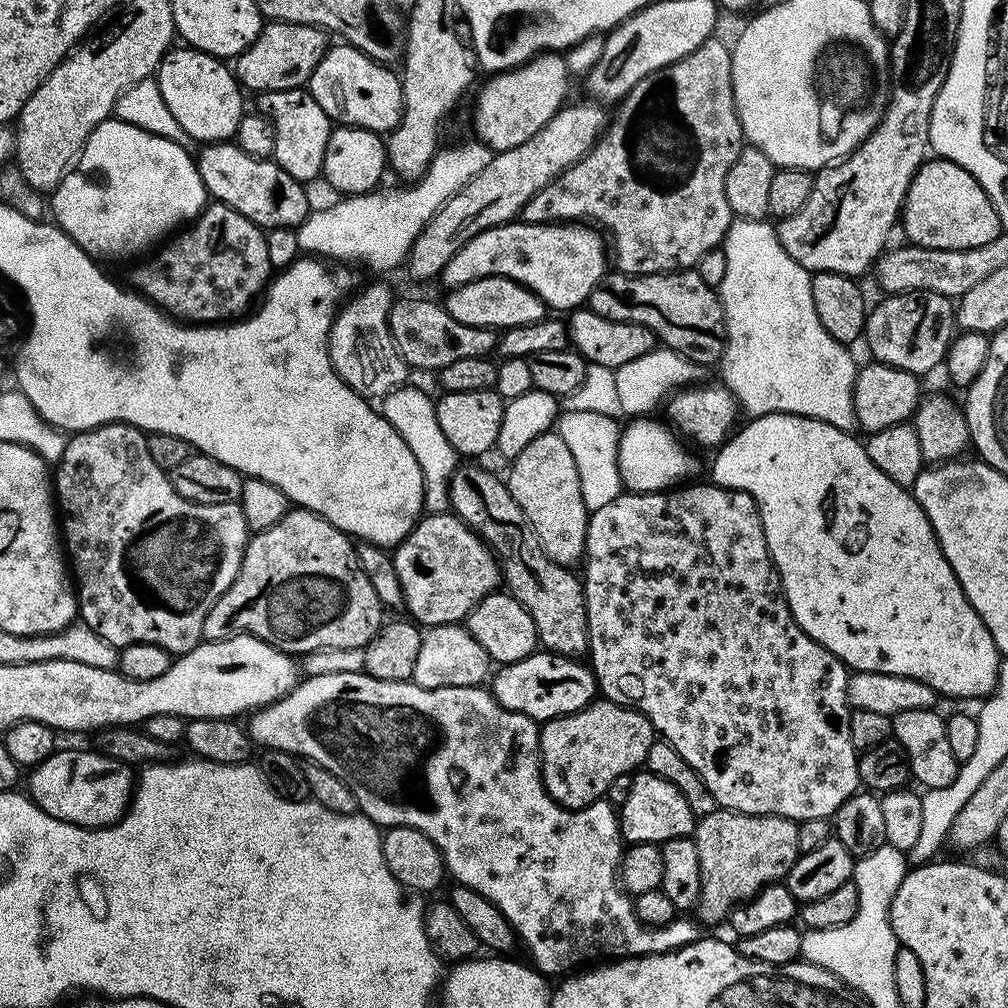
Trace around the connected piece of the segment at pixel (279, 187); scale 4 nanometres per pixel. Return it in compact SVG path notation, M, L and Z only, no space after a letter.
M217 142L201 147L201 149L200 156L198 152L200 177L204 183L204 189L207 190L213 201L238 210L238 214L250 218L250 222L254 222L259 228L265 230L271 230L271 228L290 228L292 230L309 216L308 192L304 189L307 187L301 181L290 178L290 174L286 174L286 170L282 170L276 165L275 159L251 156L249 152L243 152L235 142Z

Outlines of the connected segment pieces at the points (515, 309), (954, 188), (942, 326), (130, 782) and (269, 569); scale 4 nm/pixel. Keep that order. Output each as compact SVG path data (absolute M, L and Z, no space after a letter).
M487 276L463 284L461 288L451 289L447 295L448 297L443 297L442 303L450 318L466 326L507 330L522 327L524 324L538 323L546 316L545 304L531 290L522 286L517 280L505 276Z
M939 158L925 159L908 187L902 228L917 248L962 250L986 246L1001 234L1000 219L982 186L962 166Z
M898 292L883 297L881 304L872 304L868 313L868 321L864 323L863 343L868 343L872 351L871 359L878 364L887 364L889 368L897 368L901 374L920 374L916 372L932 372L943 365L948 355L948 345L954 339L954 304L951 299L937 292Z
M57 750L50 758L46 758L41 764L31 769L26 792L36 805L46 814L54 818L64 820L68 824L76 824L80 828L107 828L116 823L128 810L132 802L134 791L134 772L129 765L120 760L112 760L101 752L89 750L89 752L63 752Z
M293 507L274 526L249 539L236 580L206 614L204 640L226 640L229 636L256 636L280 652L316 652L319 648L363 649L382 623L382 605L363 572L357 545L348 533L338 530L309 508Z

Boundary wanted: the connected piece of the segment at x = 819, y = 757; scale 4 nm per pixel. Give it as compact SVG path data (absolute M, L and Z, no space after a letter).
M711 482L692 484L689 488L679 488L659 492L642 492L639 494L625 491L618 498L614 498L614 502L606 502L606 506L602 506L588 517L588 529L586 530L586 542L584 543L584 554L582 557L582 569L584 568L584 572L582 571L582 583L584 586L584 597L586 598L586 614L588 615L587 655L589 657L592 656L590 667L592 673L596 676L596 687L599 695L603 699L610 700L616 704L639 709L639 712L649 719L653 727L659 732L659 735L667 740L670 746L674 746L674 750L678 750L678 754L682 754L682 758L686 758L686 762L690 762L690 766L694 766L694 770L702 778L706 790L710 790L710 794L715 798L717 805L721 809L730 812L745 812L751 816L785 816L788 820L797 822L833 817L840 805L845 803L849 797L855 795L861 787L858 766L856 765L858 749L852 745L852 739L850 738L850 718L852 717L852 712L848 703L847 690L848 677L850 675L849 669L838 657L830 654L830 650L826 650L826 646L814 642L814 638L810 638L810 634L806 634L806 630L802 630L802 626L798 626L798 622L794 622L794 618L790 614L790 606L786 602L784 592L780 588L780 576L776 572L776 565L772 562L772 555L768 553L764 527L760 521L760 511L756 505L756 499L748 492L742 492L735 488L719 488L717 484Z

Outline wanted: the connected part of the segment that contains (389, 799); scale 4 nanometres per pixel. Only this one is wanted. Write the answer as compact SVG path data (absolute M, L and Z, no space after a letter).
M363 670L357 672L324 672L321 676L301 679L295 688L289 690L281 700L275 700L264 708L258 708L247 717L248 735L257 745L265 749L273 748L290 752L305 761L320 764L345 783L357 799L357 806L373 824L389 828L413 828L434 844L442 854L444 866L449 877L456 879L457 885L469 888L484 897L491 907L497 908L508 923L509 929L524 943L526 951L532 955L531 963L537 972L545 977L563 977L589 962L601 958L627 958L629 956L650 956L648 948L663 948L664 940L648 936L648 927L637 918L629 893L618 883L618 865L622 860L622 837L618 812L607 799L599 799L582 809L572 811L563 808L548 796L541 780L540 769L540 728L537 721L521 712L511 712L495 702L475 704L463 700L461 693L454 688L423 688L407 680L386 682L368 675Z

